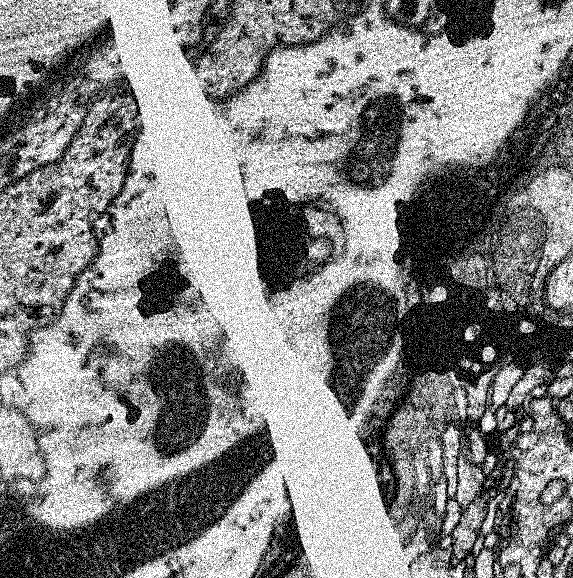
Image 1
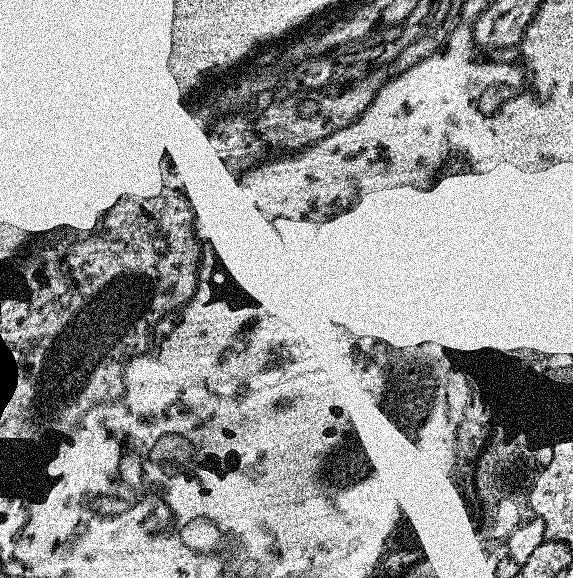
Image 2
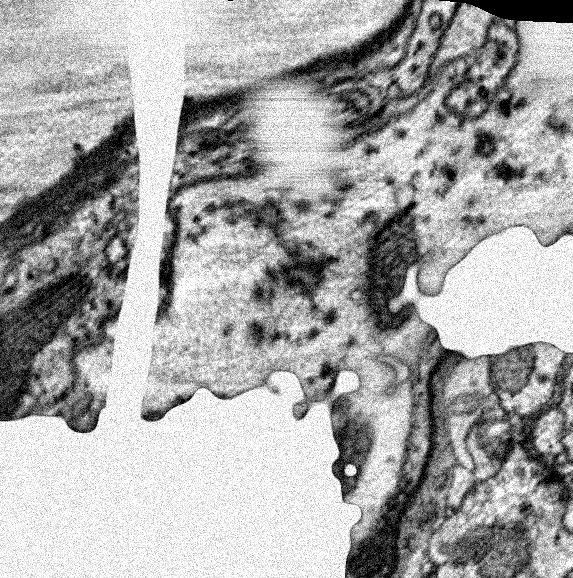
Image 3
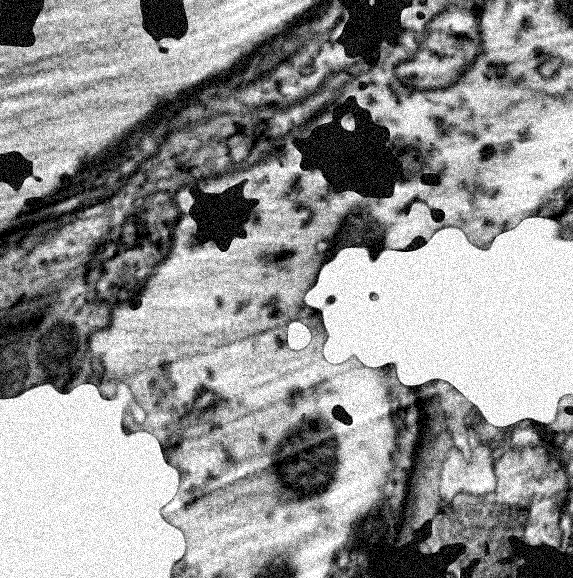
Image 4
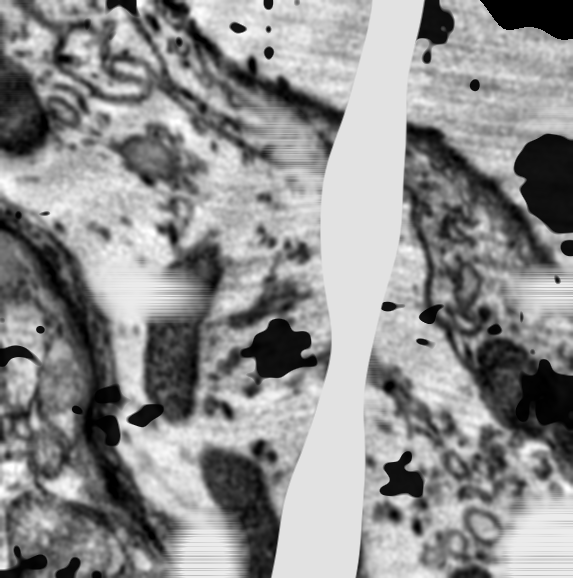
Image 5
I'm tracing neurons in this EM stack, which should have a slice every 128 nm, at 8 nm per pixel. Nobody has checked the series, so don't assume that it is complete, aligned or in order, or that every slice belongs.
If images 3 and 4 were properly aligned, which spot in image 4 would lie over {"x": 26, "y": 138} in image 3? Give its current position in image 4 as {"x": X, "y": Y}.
{"x": 17, "y": 127}

